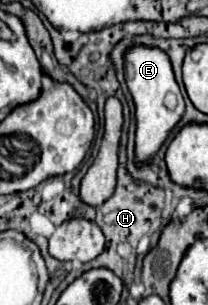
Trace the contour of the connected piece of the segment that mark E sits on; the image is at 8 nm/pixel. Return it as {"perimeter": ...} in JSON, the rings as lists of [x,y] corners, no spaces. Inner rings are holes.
{"perimeter":[[[148,45],[128,47],[128,51],[124,53],[124,75],[136,105],[136,161],[144,163],[152,159],[152,155],[160,149],[160,145],[168,137],[170,129],[180,121],[184,113],[184,99],[174,79],[170,57],[160,47],[148,47]],[[168,93],[176,95],[176,107],[172,109],[166,105]]]}

